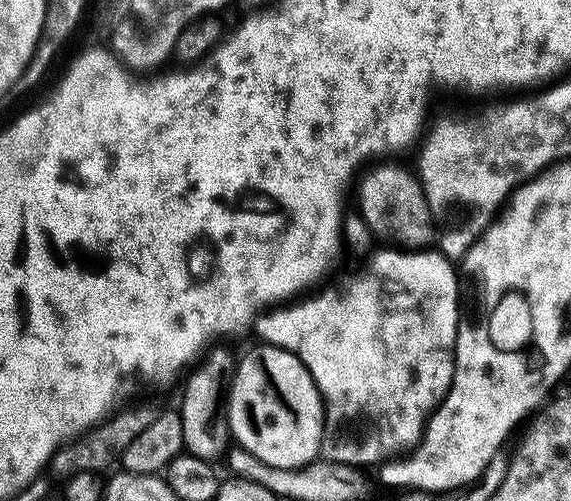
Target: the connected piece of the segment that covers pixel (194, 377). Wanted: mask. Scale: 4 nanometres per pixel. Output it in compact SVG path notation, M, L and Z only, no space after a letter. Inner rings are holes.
M216 345L212 350L209 348L199 358L195 368L187 374L189 377L188 382L184 385L184 398L181 399L180 406L178 406L178 412L182 419L184 449L191 456L201 457L203 461L215 462L216 456L220 452L221 456L230 445L228 414L226 412L226 375L231 374L233 369L234 353L232 357L231 351L226 346Z

